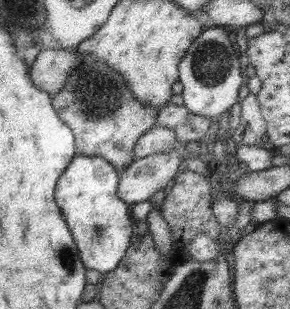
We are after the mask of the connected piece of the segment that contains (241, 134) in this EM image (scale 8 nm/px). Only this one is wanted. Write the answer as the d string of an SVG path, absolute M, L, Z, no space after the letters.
M247 94L240 104L238 127L232 131L232 141L238 145L258 145L265 136L265 123L260 103L254 94Z

